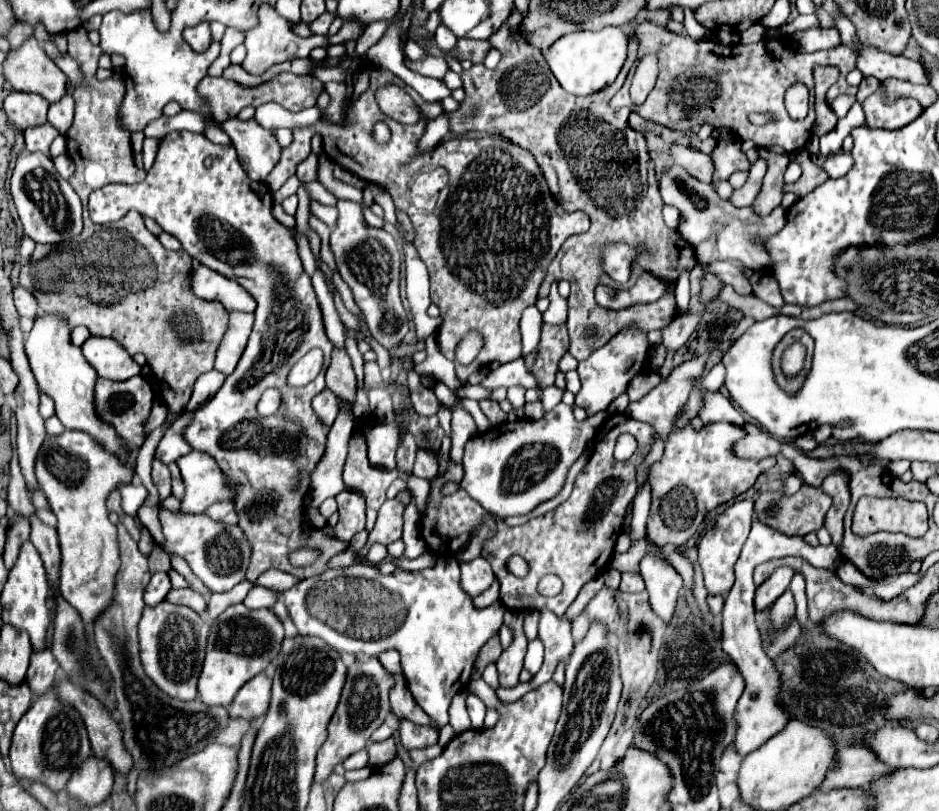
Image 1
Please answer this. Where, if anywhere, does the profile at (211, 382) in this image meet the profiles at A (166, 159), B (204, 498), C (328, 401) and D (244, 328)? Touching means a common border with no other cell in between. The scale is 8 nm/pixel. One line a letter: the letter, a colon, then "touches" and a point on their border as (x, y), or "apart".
A: touches (213, 396)
B: apart
C: apart
D: touches (220, 372)

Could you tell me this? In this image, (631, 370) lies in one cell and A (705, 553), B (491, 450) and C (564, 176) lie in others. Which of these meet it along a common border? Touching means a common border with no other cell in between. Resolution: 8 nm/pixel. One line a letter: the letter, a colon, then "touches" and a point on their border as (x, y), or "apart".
A: apart
B: touches (597, 413)
C: touches (613, 336)

